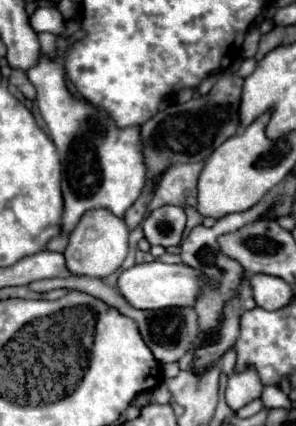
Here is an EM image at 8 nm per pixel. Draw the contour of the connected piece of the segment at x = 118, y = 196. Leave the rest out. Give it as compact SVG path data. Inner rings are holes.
M58 37L60 59L50 61L40 57L40 63L28 69L28 79L36 87L38 109L50 129L52 141L58 149L62 161L62 197L64 197L64 217L62 233L70 235L78 225L80 217L92 209L108 209L116 217L134 205L144 187L144 157L140 151L140 127L118 129L114 119L104 115L102 109L86 101L76 101L64 81L64 53L70 41Z

